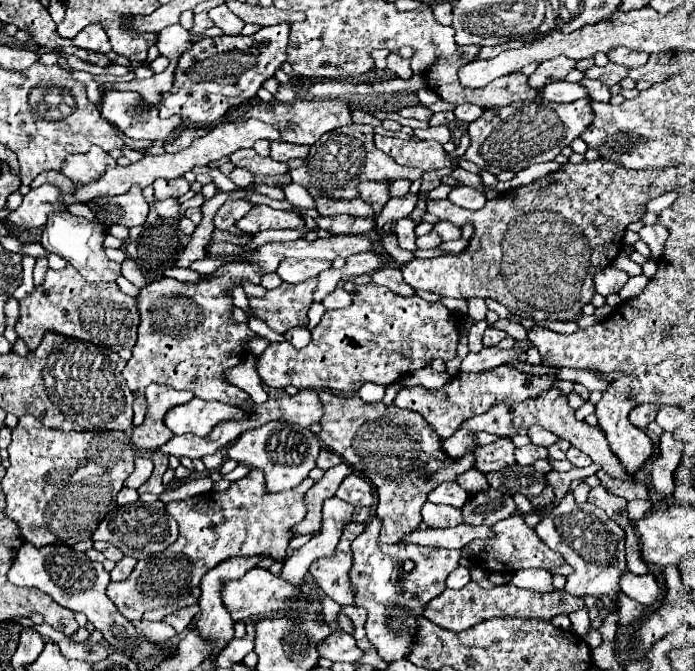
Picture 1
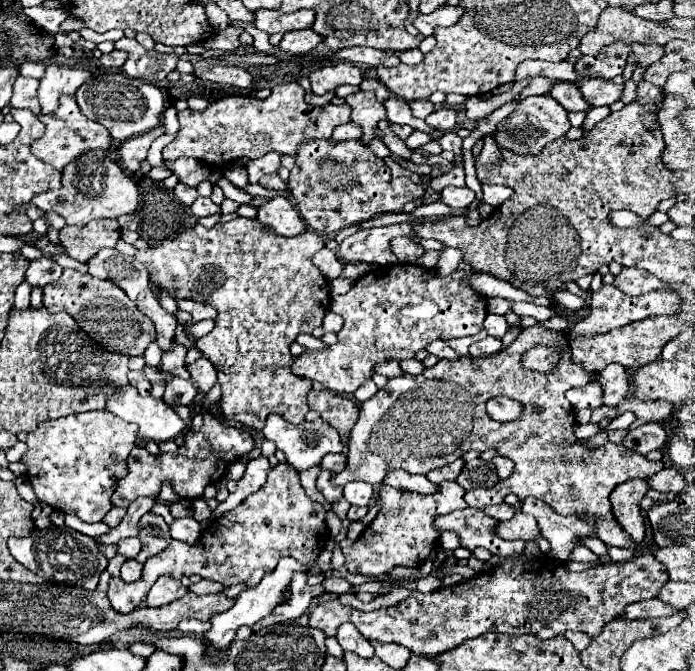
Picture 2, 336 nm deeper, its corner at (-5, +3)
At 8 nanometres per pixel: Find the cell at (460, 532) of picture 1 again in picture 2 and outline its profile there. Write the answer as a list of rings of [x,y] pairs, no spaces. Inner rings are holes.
[[[517,512],[507,522],[499,522],[495,526],[495,534],[499,534],[505,540],[525,540],[525,542],[527,540],[535,540],[541,546],[543,554],[547,554],[547,550],[549,550],[547,540],[539,536],[539,528],[537,528],[535,518],[533,516],[527,516],[523,512]]]

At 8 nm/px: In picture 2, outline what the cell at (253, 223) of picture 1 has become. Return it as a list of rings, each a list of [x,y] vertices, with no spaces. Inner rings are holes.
[[[277,196],[257,210],[257,220],[279,236],[297,236],[307,230],[303,218],[285,196]]]

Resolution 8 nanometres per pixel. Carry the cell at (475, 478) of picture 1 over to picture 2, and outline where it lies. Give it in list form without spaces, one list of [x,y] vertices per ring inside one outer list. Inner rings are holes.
[[[459,458],[459,460],[451,462],[451,464],[443,466],[443,468],[431,470],[431,472],[427,474],[427,478],[429,478],[431,482],[435,482],[435,484],[441,484],[441,482],[445,482],[445,480],[457,480],[459,472],[463,470],[463,464],[465,464],[465,460],[463,460],[463,458]]]

